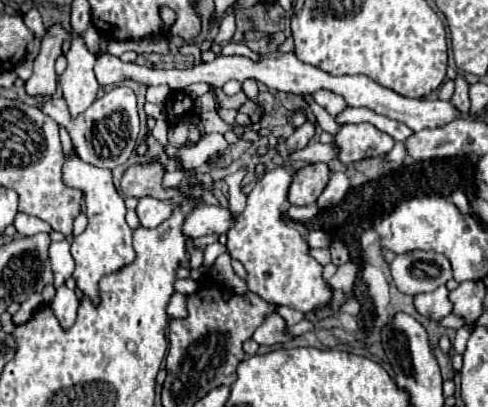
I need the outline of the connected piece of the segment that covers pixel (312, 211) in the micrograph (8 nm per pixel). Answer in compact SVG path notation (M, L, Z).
M291 205L291 207L287 209L287 215L289 215L293 221L301 221L301 223L305 223L305 221L313 219L317 213L319 213L317 205L307 205L307 207L297 207L297 205Z

